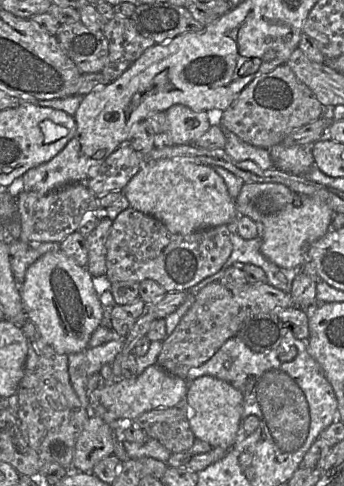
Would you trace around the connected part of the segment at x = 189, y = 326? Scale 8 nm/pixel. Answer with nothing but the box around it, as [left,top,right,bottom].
[157,282,293,379]

